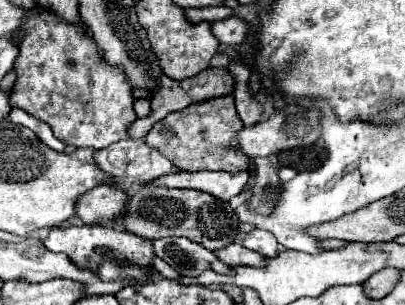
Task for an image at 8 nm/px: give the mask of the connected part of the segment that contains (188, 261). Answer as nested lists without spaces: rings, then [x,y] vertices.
[[[187,237],[155,239],[153,251],[157,257],[169,263],[177,273],[183,273],[187,277],[201,275],[207,267],[211,267],[217,273],[229,271],[229,267],[223,261],[219,261],[213,251],[201,247],[199,243],[189,241]]]

